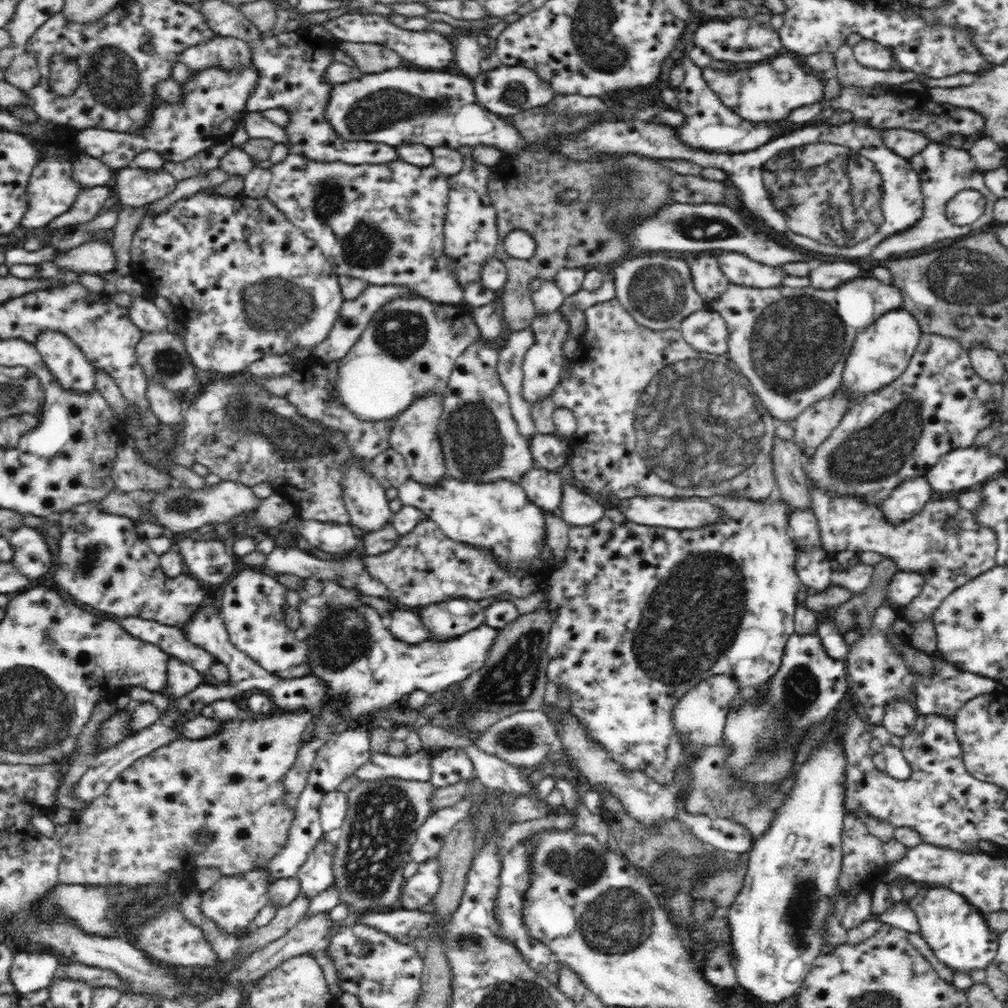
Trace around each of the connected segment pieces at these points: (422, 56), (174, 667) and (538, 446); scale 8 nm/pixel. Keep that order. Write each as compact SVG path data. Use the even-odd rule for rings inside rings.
M345 13L323 22L322 25L330 31L332 38L339 41L381 45L397 52L397 56L400 56L403 63L407 66L412 64L410 68L438 70L438 68L446 68L450 62L453 62L455 47L451 38L442 36L433 30L411 31L400 28L383 15Z
M172 657L168 662L168 681L163 693L173 706L174 699L182 697L202 685L202 673L183 660Z
M536 433L529 440L529 447L537 466L548 471L567 464L568 442L553 434Z

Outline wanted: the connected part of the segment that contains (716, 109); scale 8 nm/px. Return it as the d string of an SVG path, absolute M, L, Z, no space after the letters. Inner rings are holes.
M686 51L684 56L681 56L681 62L686 75L682 86L675 89L679 105L676 110L685 116L683 123L676 127L676 137L680 139L680 143L694 150L736 154L736 152L756 150L758 146L766 144L776 134L774 130L768 132L769 123L761 123L762 128L758 128L760 124L748 123L730 108L724 107L722 101L716 97L716 93L708 88L706 81L702 78L702 70L690 61Z

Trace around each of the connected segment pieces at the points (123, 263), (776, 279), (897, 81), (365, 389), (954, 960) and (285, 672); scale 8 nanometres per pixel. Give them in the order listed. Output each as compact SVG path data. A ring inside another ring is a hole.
M128 206L122 208L119 212L118 221L113 227L113 238L111 239L111 247L115 256L114 274L120 274L120 276L130 274L132 236L138 230L140 222L147 216L145 208L148 208L148 206L138 208Z
M722 252L716 258L726 278L737 285L772 288L778 287L786 278L786 271L782 270L782 266L766 265L739 252Z
M845 42L833 53L833 56L835 57L835 69L838 72L839 84L843 84L843 86L874 86L874 84L899 86L907 82L921 82L925 79L925 76L918 72L865 68L855 59L853 47L848 46Z
M400 298L384 304L370 324L366 326L355 346L338 363L336 390L341 403L357 419L365 422L385 422L398 416L407 409L416 398L443 394L446 390L451 370L458 359L472 344L491 343L493 348L500 348L502 340L488 341L480 334L470 306L464 302L455 304L436 303L424 298Z
M921 885L918 892L905 902L918 918L919 933L942 964L955 972L969 974L970 970L984 970L994 960L999 934L988 928L984 913L959 894L943 886L926 888Z
M246 567L224 586L222 606L225 627L232 644L254 659L266 672L280 679L304 677L309 672L308 646L300 642L298 632L286 627L285 590L276 578L257 568Z

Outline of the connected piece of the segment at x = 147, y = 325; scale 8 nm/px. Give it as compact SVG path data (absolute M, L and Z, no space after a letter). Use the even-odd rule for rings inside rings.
M141 296L132 298L132 304L128 306L128 315L132 323L143 332L160 332L172 328L171 319L165 316L153 301L147 301Z

